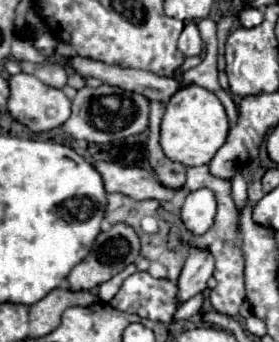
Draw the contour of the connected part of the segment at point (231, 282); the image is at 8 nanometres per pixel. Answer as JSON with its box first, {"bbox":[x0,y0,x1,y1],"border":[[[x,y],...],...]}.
{"bbox":[185,166,245,318],"border":[[[191,166],[191,168],[187,168],[185,188],[209,188],[217,198],[217,218],[215,218],[213,228],[203,236],[195,236],[191,246],[197,246],[197,248],[205,246],[215,256],[215,274],[213,276],[217,280],[217,286],[211,290],[209,300],[217,312],[235,318],[235,316],[239,316],[239,306],[245,300],[245,282],[243,282],[243,264],[245,262],[243,262],[241,240],[239,240],[239,230],[237,230],[239,212],[237,212],[233,198],[231,198],[231,182],[211,176],[207,166]]]}

